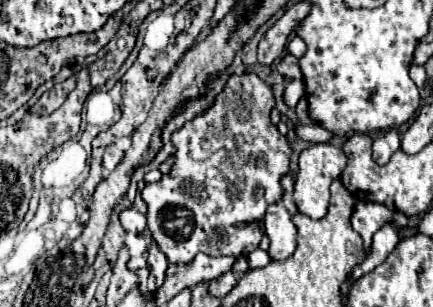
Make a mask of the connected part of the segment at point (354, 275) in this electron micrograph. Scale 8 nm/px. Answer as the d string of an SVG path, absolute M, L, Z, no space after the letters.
M384 223L384 225L378 229L378 233L374 235L370 255L368 255L356 269L352 269L352 273L350 273L348 279L358 279L358 277L370 273L374 267L378 267L378 265L386 259L386 255L396 247L398 241L400 241L400 239L398 239L398 235L396 235L394 225L392 225L392 223Z

